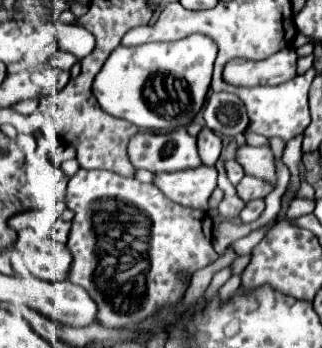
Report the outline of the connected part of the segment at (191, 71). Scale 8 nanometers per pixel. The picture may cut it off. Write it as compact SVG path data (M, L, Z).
M203 34L187 36L183 40L167 42L167 44L143 44L143 46L135 46L135 48L119 46L119 50L115 50L107 58L103 68L95 76L93 96L97 98L99 106L107 114L129 120L143 130L167 132L167 130L175 130L181 126L189 126L205 102L207 90L211 84L211 70L213 70L215 54L217 54L215 42L211 42L211 38L207 38Z

